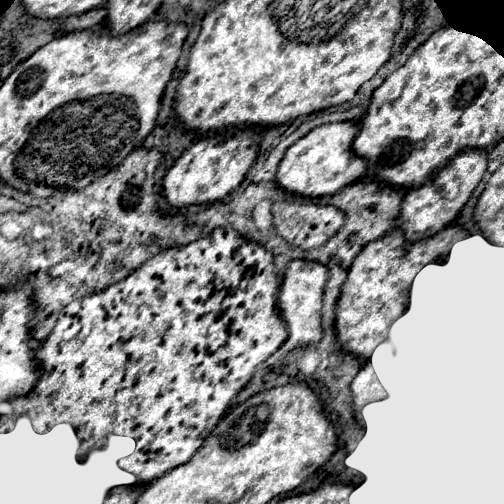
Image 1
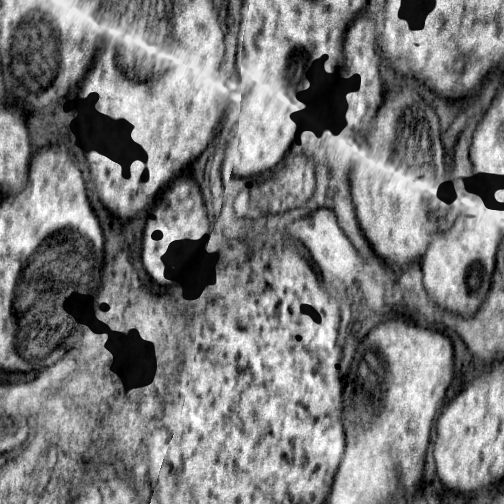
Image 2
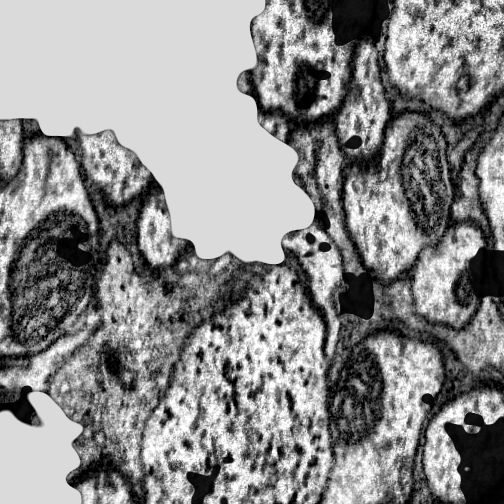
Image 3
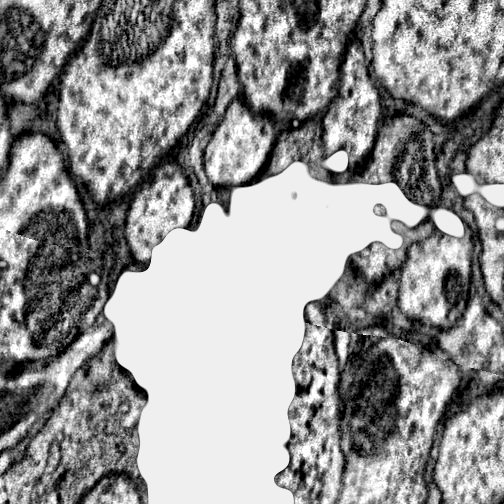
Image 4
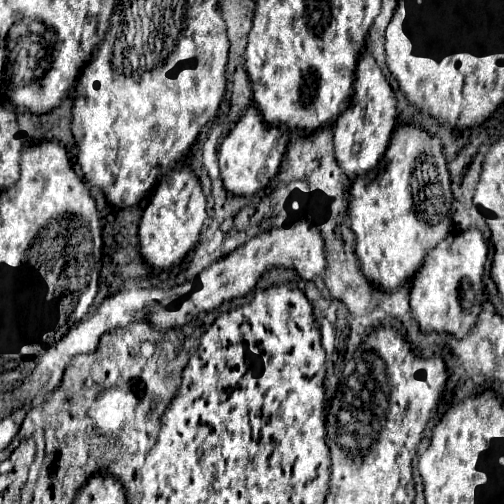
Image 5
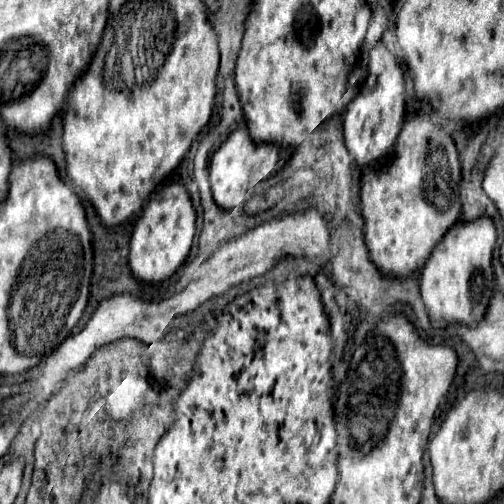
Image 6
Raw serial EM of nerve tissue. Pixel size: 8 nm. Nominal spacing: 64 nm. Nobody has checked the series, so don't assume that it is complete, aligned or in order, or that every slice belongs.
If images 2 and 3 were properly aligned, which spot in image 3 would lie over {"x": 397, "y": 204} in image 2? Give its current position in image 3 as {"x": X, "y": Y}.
{"x": 386, "y": 214}

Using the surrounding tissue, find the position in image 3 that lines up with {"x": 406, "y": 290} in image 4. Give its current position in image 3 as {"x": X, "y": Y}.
{"x": 418, "y": 294}

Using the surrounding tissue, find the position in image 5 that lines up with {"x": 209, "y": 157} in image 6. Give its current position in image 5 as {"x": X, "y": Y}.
{"x": 219, "y": 143}

